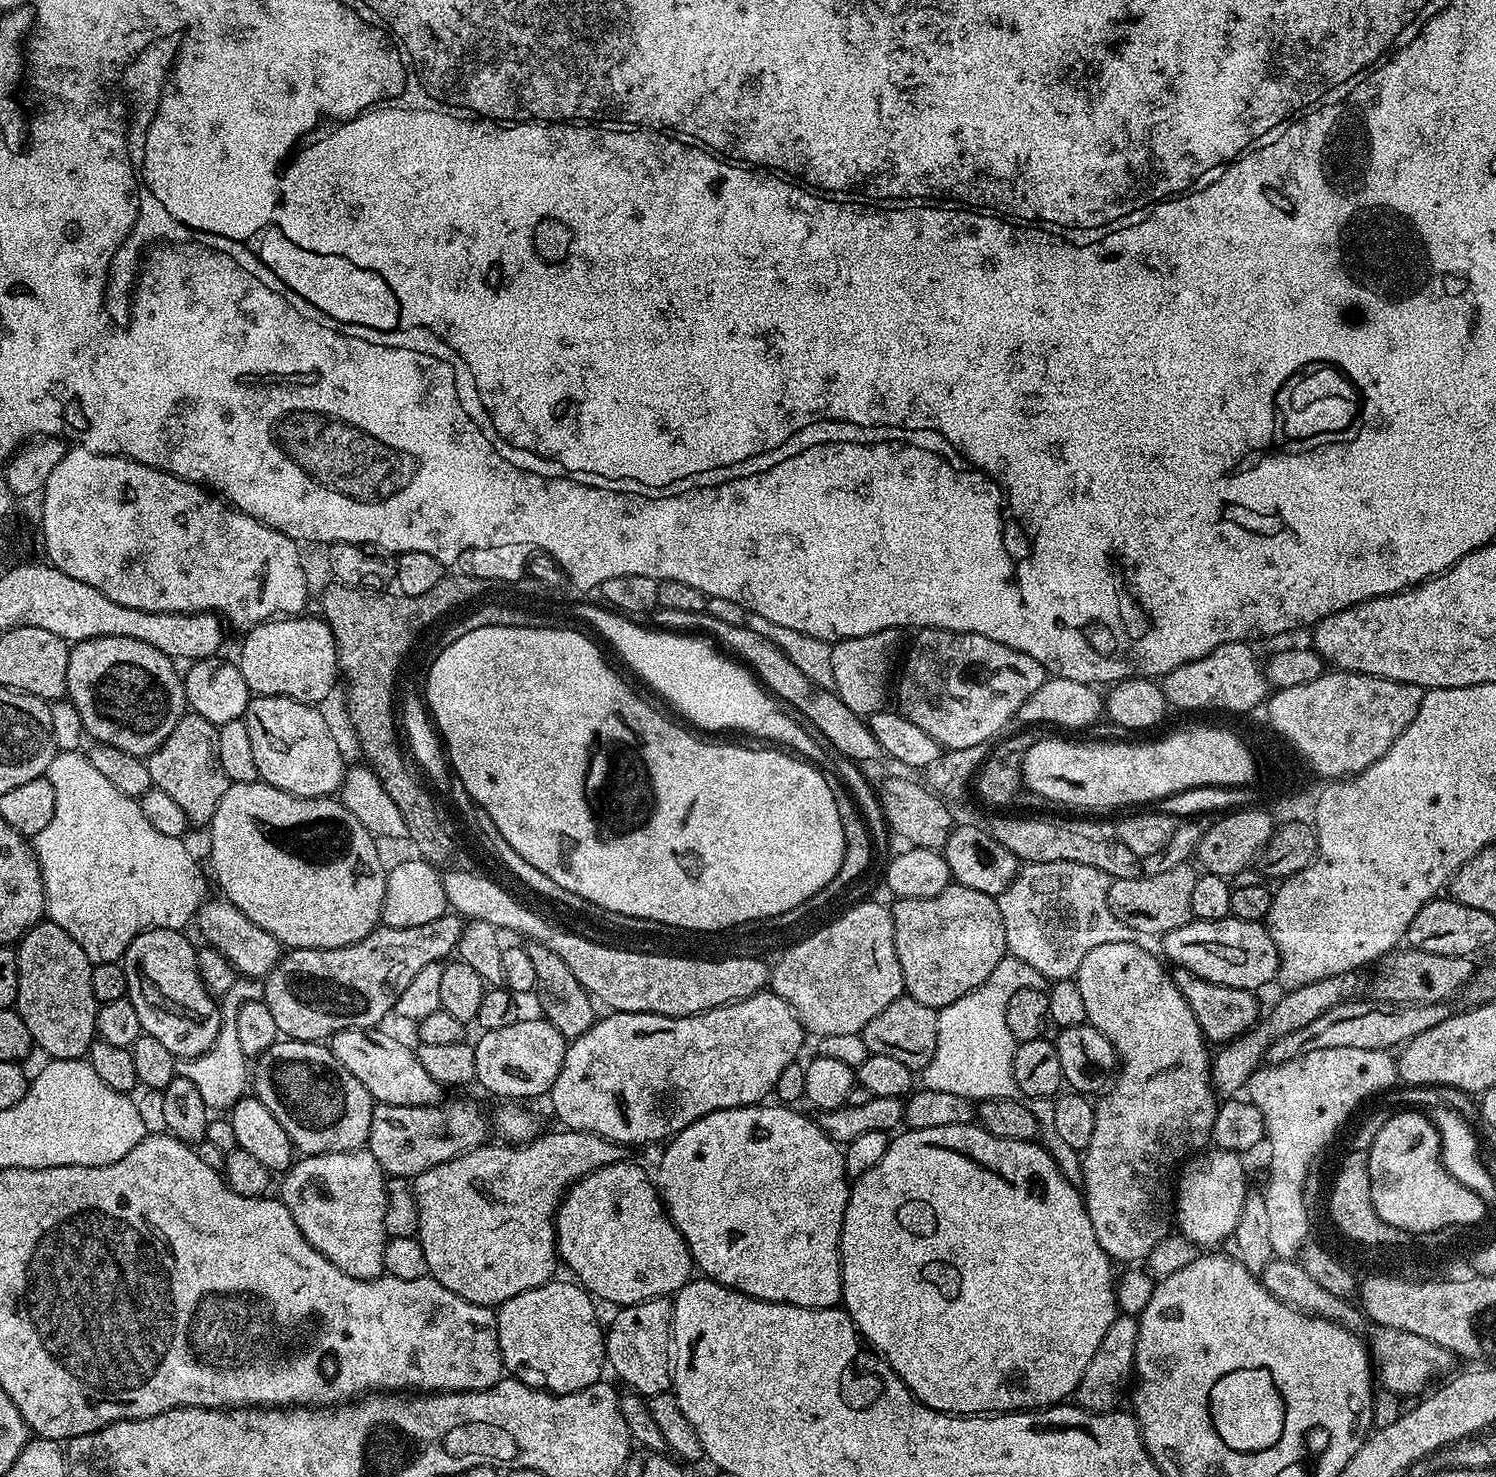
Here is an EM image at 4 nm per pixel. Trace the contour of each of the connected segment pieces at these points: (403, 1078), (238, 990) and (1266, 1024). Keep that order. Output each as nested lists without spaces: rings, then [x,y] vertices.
[[[347,1028],[336,1032],[330,1038],[330,1047],[334,1058],[366,1086],[366,1090],[372,1095],[373,1101],[381,1104],[393,1104],[394,1106],[422,1106],[427,1108],[429,1104],[441,1103],[442,1085],[422,1067],[418,1062],[415,1051],[407,1048],[396,1036],[388,1032],[380,1032],[375,1028]]]
[[[237,978],[234,986],[223,993],[220,1004],[220,1033],[206,1050],[197,1056],[177,1059],[176,1074],[182,1078],[190,1078],[190,1083],[202,1094],[202,1102],[213,1113],[224,1114],[237,1104],[250,1088],[250,1058],[242,1054],[242,1042],[238,1038],[238,1010],[251,1000],[263,1000],[264,985],[252,978]]]
[[[1343,972],[1332,975],[1330,978],[1320,979],[1318,983],[1301,984],[1289,989],[1270,1010],[1257,1021],[1254,1027],[1244,1032],[1238,1039],[1228,1041],[1213,1055],[1211,1078],[1212,1089],[1219,1097],[1235,1097],[1247,1085],[1249,1078],[1263,1063],[1266,1051],[1278,1038],[1306,1026],[1315,1018],[1322,1015],[1336,1005],[1353,1001],[1362,988],[1360,974],[1355,972]]]

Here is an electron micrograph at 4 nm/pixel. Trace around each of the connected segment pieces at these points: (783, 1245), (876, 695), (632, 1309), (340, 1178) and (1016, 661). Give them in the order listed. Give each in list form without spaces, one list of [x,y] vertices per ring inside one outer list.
[[[761,1102],[759,1104],[747,1104],[741,1108],[727,1108],[726,1110],[718,1110],[706,1114],[702,1118],[698,1118],[690,1126],[686,1126],[682,1131],[677,1132],[675,1136],[671,1137],[663,1145],[664,1153],[660,1156],[660,1165],[654,1171],[654,1183],[656,1191],[660,1193],[661,1200],[664,1201],[664,1211],[667,1212],[668,1217],[672,1220],[672,1225],[678,1229],[682,1234],[682,1238],[686,1242],[686,1246],[692,1255],[692,1263],[697,1269],[700,1268],[705,1277],[709,1280],[716,1281],[717,1284],[733,1288],[735,1292],[741,1292],[747,1296],[752,1296],[756,1300],[769,1300],[775,1304],[793,1304],[794,1306],[802,1306],[803,1308],[835,1308],[842,1300],[842,1274],[840,1273],[840,1235],[842,1234],[842,1222],[846,1214],[846,1206],[848,1205],[848,1194],[850,1191],[850,1177],[844,1170],[844,1153],[841,1145],[836,1141],[831,1140],[826,1133],[820,1129],[819,1123],[815,1119],[812,1120],[808,1116],[803,1116],[802,1113],[796,1112],[795,1107],[785,1106],[779,1102]]]
[[[901,629],[878,630],[878,634],[866,634],[862,638],[846,638],[832,644],[830,663],[834,666],[832,688],[854,714],[865,718],[875,712],[885,711],[884,699],[889,699],[888,675],[892,672],[892,659],[900,648]]]
[[[667,1296],[650,1298],[637,1304],[625,1304],[619,1309],[620,1312],[612,1320],[612,1325],[607,1325],[604,1350],[606,1364],[609,1369],[616,1371],[620,1380],[628,1383],[631,1391],[639,1396],[651,1398],[669,1391],[672,1386],[672,1362],[670,1359],[670,1345],[672,1343],[672,1300]]]
[[[367,1150],[327,1152],[326,1154],[318,1154],[317,1156],[304,1156],[303,1158],[297,1159],[292,1167],[283,1173],[281,1180],[284,1181],[280,1184],[278,1199],[284,1203],[286,1210],[290,1210],[290,1214],[294,1218],[298,1230],[302,1230],[306,1242],[310,1242],[310,1246],[314,1246],[314,1250],[318,1250],[327,1260],[334,1262],[334,1266],[338,1266],[338,1270],[342,1270],[346,1274],[350,1274],[359,1280],[374,1280],[384,1272],[384,1246],[386,1243],[386,1237],[384,1235],[384,1215],[386,1214],[388,1180],[386,1179],[386,1173],[382,1170],[382,1166],[378,1166],[378,1158],[374,1158],[371,1152]]]
[[[921,628],[913,636],[916,637],[913,638],[912,645],[908,648],[908,657],[905,658],[904,669],[900,672],[900,685],[897,688],[895,685],[894,688],[894,700],[896,696],[897,702],[900,703],[897,704],[898,711],[907,720],[914,722],[914,726],[919,726],[921,730],[926,730],[926,734],[930,734],[930,738],[938,741],[941,749],[944,750],[988,744],[991,741],[991,736],[998,735],[1008,723],[1013,723],[1016,711],[1022,706],[1022,702],[1026,702],[1026,698],[1030,698],[1030,694],[1034,694],[1034,690],[1038,690],[1038,686],[1042,686],[1042,682],[1046,679],[1044,667],[1038,662],[1034,662],[1034,658],[1030,658],[1030,654],[1022,654],[1010,646],[1002,646],[1002,642],[994,642],[990,638],[982,638],[982,634],[951,632],[941,628]]]

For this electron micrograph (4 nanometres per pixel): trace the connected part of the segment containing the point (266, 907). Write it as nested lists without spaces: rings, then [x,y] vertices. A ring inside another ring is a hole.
[[[260,780],[245,784],[229,783],[212,815],[210,831],[212,831],[213,872],[211,875],[214,877],[215,887],[217,884],[224,891],[221,892],[223,899],[238,906],[238,910],[242,910],[242,914],[246,914],[246,918],[250,918],[254,926],[262,926],[262,930],[266,930],[266,934],[273,936],[285,949],[350,946],[354,942],[362,942],[362,938],[369,936],[381,923],[382,898],[386,894],[386,878],[388,877],[386,863],[384,864],[379,850],[376,849],[377,837],[368,832],[366,826],[362,826],[362,822],[358,822],[358,818],[354,818],[354,814],[350,814],[350,810],[346,810],[346,806],[341,804],[339,799],[332,796],[315,796],[314,798],[295,796]]]

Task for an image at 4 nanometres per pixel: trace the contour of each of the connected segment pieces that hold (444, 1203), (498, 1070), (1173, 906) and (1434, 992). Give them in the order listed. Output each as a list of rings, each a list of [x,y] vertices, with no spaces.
[[[559,1130],[560,1132],[548,1132],[537,1134],[531,1142],[525,1142],[519,1146],[509,1146],[504,1142],[485,1142],[478,1148],[472,1148],[468,1152],[463,1152],[460,1156],[455,1156],[452,1160],[442,1162],[433,1168],[427,1168],[421,1176],[415,1177],[412,1184],[412,1193],[416,1196],[418,1206],[418,1226],[420,1227],[418,1239],[422,1250],[426,1253],[426,1266],[428,1275],[438,1281],[446,1290],[454,1290],[458,1298],[466,1298],[466,1302],[474,1302],[478,1306],[486,1306],[495,1309],[504,1304],[510,1298],[522,1294],[526,1290],[534,1290],[538,1286],[548,1283],[557,1275],[558,1253],[556,1250],[556,1209],[560,1207],[561,1200],[564,1199],[565,1192],[579,1180],[590,1175],[594,1170],[598,1170],[607,1164],[618,1164],[625,1159],[625,1145],[615,1144],[612,1140],[602,1138],[598,1134],[589,1132],[573,1132],[571,1130]]]
[[[521,1018],[510,1026],[502,1026],[502,1030],[490,1030],[481,1035],[480,1041],[475,1041],[474,1066],[476,1067],[475,1083],[481,1084],[488,1092],[496,1096],[504,1096],[508,1102],[528,1102],[531,1096],[547,1097],[552,1091],[554,1082],[558,1078],[558,1070],[562,1070],[562,1062],[566,1058],[569,1041],[554,1026],[543,1018],[527,1020]]]
[[[1185,862],[1162,874],[1142,878],[1113,879],[1108,885],[1108,905],[1114,918],[1138,930],[1144,938],[1160,938],[1170,930],[1178,930],[1178,926],[1189,924],[1194,919],[1190,910],[1190,897],[1194,894],[1194,882],[1198,875],[1197,869],[1192,869],[1190,865]]]
[[[1404,946],[1389,952],[1375,965],[1371,995],[1377,1001],[1397,1005],[1447,1003],[1452,996],[1461,993],[1475,975],[1474,962],[1471,957],[1442,956]]]

